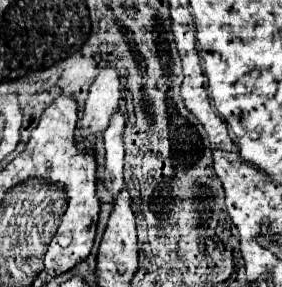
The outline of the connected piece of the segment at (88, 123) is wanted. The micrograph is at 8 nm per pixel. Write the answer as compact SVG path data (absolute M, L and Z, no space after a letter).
M107 65L91 85L91 91L85 101L83 119L77 129L77 137L85 139L89 135L105 131L105 127L109 127L111 115L117 111L119 95L121 89L119 89L117 71L113 65Z

